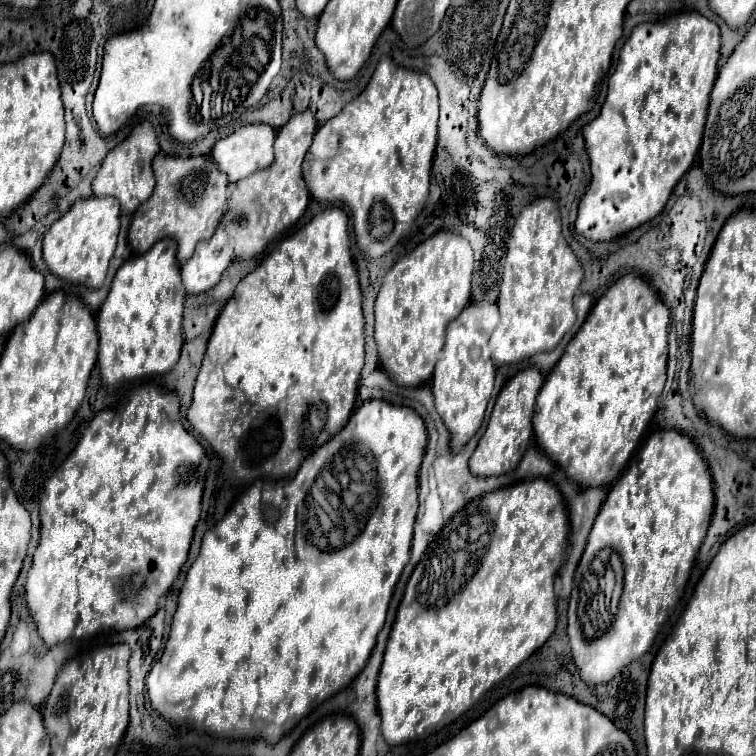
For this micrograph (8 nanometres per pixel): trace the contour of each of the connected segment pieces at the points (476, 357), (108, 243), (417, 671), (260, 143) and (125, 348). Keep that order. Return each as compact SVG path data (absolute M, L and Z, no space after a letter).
M472 302L446 328L446 342L432 376L432 394L444 426L452 434L452 450L462 448L482 426L488 400L494 388L496 368L490 360L488 338L498 324L498 306Z
M84 198L76 200L70 210L56 220L48 234L44 236L44 250L42 258L48 266L48 270L68 282L84 284L88 288L100 288L106 270L110 264L110 258L116 250L116 238L120 230L120 208L118 200L110 198Z
M536 478L536 480L530 480L530 482L520 482L520 484L510 486L510 488L500 488L500 490L488 492L488 494L468 502L462 510L458 510L448 520L448 524L436 534L436 538L428 544L424 556L416 564L416 568L414 568L414 572L412 572L412 576L410 576L410 580L406 584L404 598L400 602L400 606L398 606L396 622L392 626L392 632L390 632L390 638L388 638L388 644L386 644L382 670L380 670L380 676L378 676L376 696L378 696L378 710L380 710L380 716L382 716L382 736L384 736L384 740L390 746L402 744L404 740L416 738L416 736L420 736L424 732L426 734L438 732L444 726L448 726L454 720L458 720L494 684L498 684L510 672L514 672L522 662L526 662L552 636L552 632L556 628L554 578L556 578L558 570L562 568L562 564L566 560L568 546L570 546L570 526L568 526L566 506L564 506L560 490L552 482L548 482L546 478Z
M248 124L234 134L218 140L212 158L232 184L266 168L274 160L274 128L268 124Z
M162 238L146 254L134 256L124 262L112 280L110 292L98 312L98 370L108 386L118 384L120 380L132 380L148 374L166 374L178 362L178 336L180 348L184 342L180 324L186 290L180 280L180 262L176 258L176 248L178 246L174 238Z

